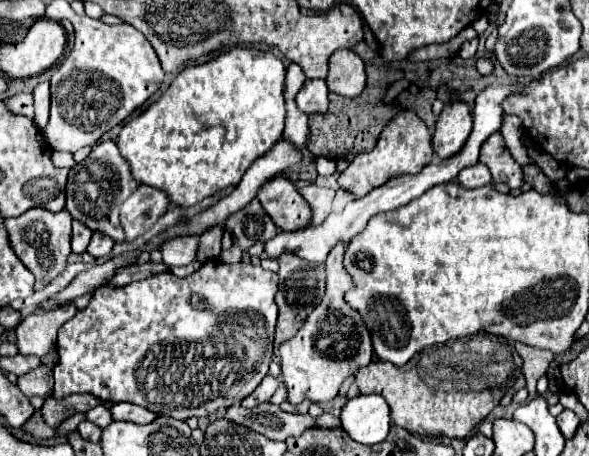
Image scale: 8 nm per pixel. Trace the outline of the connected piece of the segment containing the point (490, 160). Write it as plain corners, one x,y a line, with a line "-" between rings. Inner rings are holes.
500,132
492,134
492,138
484,142
484,146
480,148
480,162
488,166
492,174
492,182
504,182
510,188
522,186
522,168
508,152
506,142

